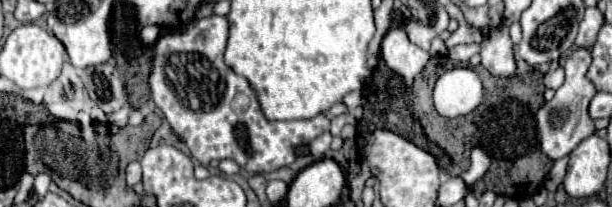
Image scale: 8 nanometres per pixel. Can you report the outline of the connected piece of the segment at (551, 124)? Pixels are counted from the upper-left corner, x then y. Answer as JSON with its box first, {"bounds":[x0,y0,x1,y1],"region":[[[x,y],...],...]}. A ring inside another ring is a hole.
{"bounds":[536,49,596,161],"region":[[[576,49],[568,57],[568,61],[564,63],[564,71],[566,71],[564,85],[556,91],[556,95],[554,95],[554,99],[550,103],[542,105],[542,109],[536,115],[542,151],[554,161],[568,155],[584,137],[588,137],[588,135],[592,135],[596,131],[596,127],[594,127],[594,123],[592,123],[592,119],[588,115],[588,103],[596,93],[592,81],[586,77],[588,67],[590,67],[590,51]]]}

